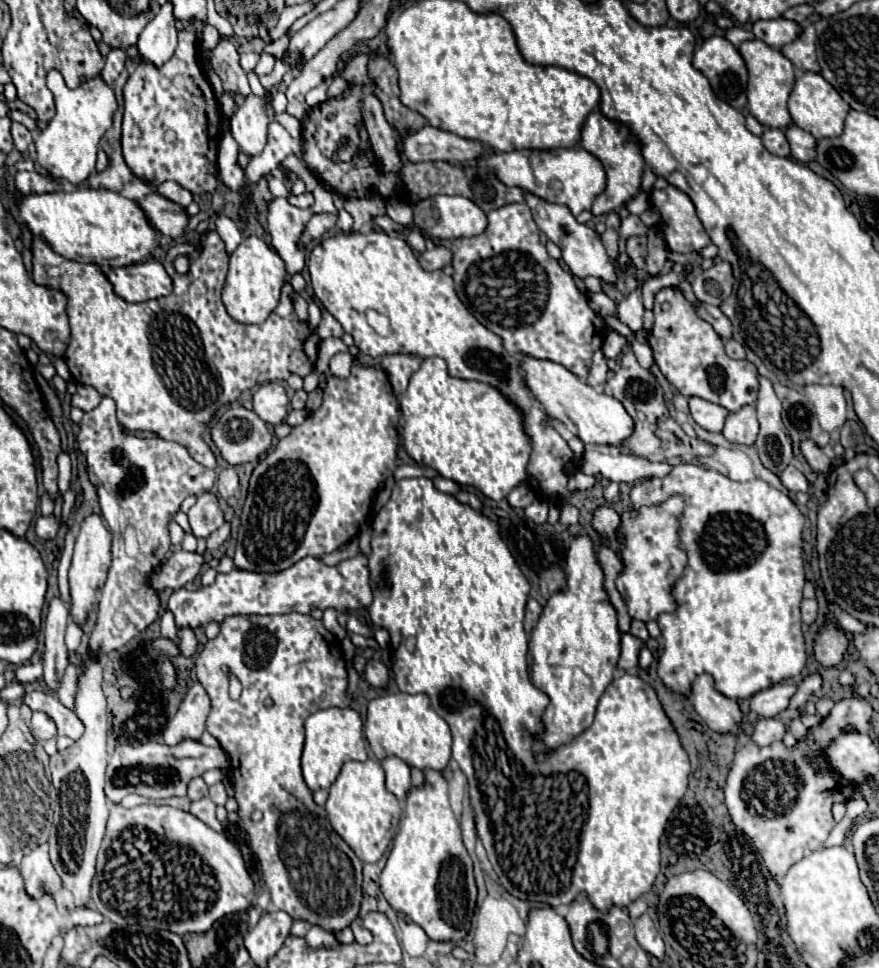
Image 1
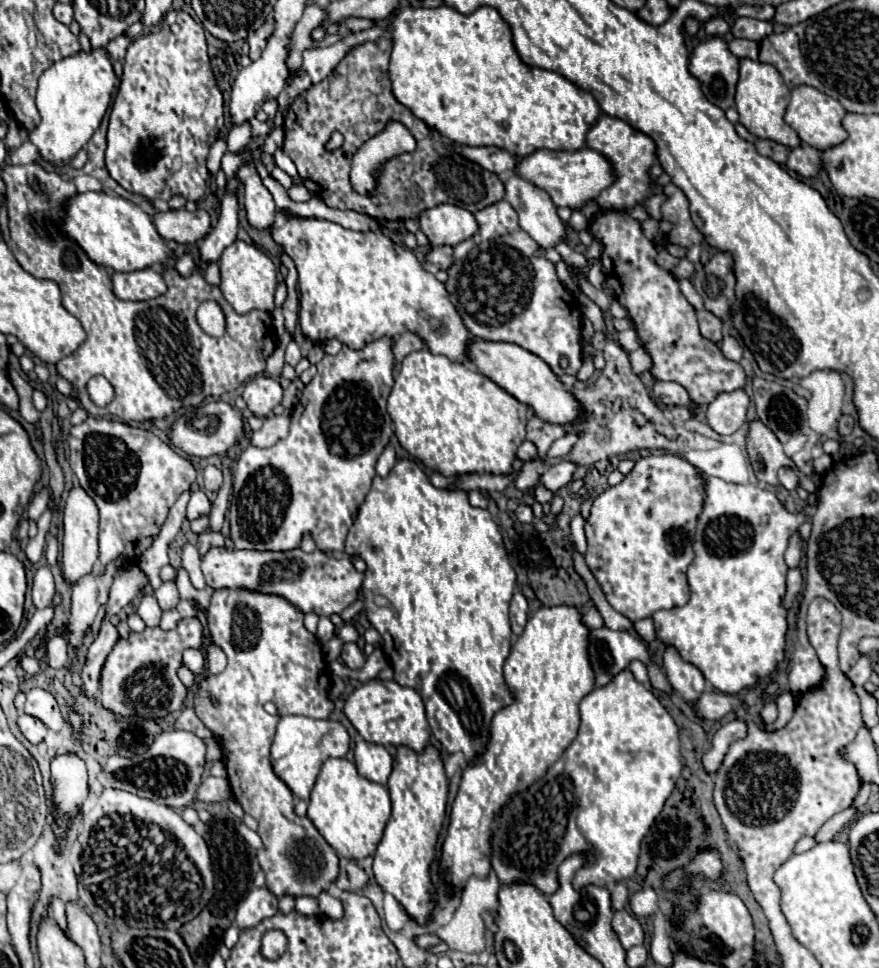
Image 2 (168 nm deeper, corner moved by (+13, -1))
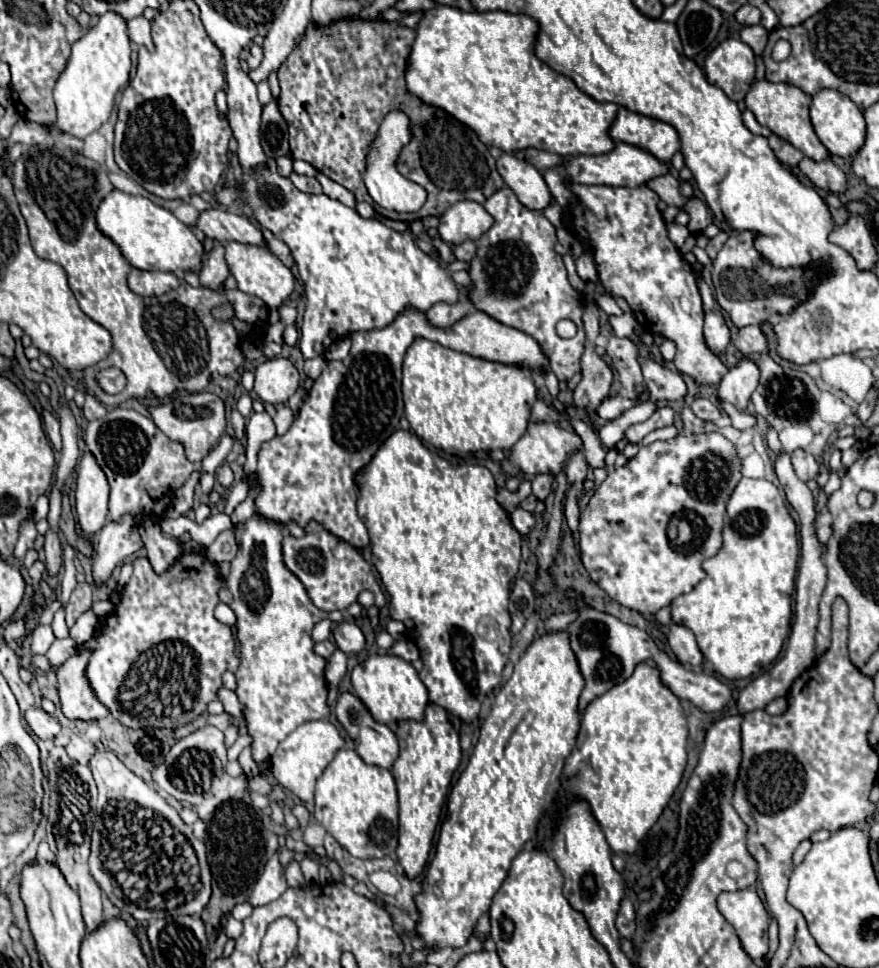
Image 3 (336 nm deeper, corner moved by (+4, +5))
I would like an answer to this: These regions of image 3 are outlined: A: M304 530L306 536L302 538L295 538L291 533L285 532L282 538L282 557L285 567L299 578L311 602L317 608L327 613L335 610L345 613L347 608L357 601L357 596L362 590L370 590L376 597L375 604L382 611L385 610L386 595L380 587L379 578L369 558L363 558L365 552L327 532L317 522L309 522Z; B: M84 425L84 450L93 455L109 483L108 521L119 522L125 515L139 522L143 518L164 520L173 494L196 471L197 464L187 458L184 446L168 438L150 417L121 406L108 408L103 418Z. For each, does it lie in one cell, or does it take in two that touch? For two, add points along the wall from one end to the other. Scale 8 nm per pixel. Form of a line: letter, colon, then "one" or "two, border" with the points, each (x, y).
A: one
B: one

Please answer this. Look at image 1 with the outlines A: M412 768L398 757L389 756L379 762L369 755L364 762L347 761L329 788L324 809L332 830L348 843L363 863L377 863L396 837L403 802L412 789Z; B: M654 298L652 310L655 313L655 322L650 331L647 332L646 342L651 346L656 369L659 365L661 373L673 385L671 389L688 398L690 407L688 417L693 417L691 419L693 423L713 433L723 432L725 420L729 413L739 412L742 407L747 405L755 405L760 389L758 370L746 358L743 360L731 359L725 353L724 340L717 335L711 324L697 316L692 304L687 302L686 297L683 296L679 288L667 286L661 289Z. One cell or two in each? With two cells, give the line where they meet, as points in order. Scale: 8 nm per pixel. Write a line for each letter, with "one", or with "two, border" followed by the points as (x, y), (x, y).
A: two, border (381, 762), (380, 765), (385, 776), (385, 787), (402, 803)
B: two, border (688, 398), (699, 396), (720, 404), (729, 412)

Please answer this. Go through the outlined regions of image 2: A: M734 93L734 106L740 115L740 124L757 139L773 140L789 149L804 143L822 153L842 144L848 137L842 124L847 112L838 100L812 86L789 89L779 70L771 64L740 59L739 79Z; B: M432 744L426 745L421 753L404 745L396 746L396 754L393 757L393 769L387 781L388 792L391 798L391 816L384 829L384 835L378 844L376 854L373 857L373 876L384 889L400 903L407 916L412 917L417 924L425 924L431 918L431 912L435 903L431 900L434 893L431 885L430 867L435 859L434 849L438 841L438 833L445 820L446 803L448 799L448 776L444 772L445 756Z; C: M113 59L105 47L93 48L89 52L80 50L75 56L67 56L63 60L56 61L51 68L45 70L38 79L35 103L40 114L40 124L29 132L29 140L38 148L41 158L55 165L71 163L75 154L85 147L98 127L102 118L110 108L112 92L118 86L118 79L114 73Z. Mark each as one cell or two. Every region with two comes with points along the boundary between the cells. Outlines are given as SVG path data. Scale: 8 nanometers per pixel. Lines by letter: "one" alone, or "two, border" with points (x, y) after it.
A: two, border (791, 89), (783, 119), (795, 131), (802, 143)
B: one
C: one

